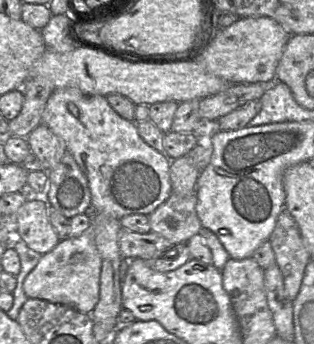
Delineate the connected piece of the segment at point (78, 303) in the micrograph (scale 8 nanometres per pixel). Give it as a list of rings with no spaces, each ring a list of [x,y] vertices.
[[[90,226],[76,238],[64,238],[48,253],[43,254],[36,267],[26,276],[23,290],[27,298],[41,299],[70,306],[84,314],[91,314],[98,303],[102,259]]]

